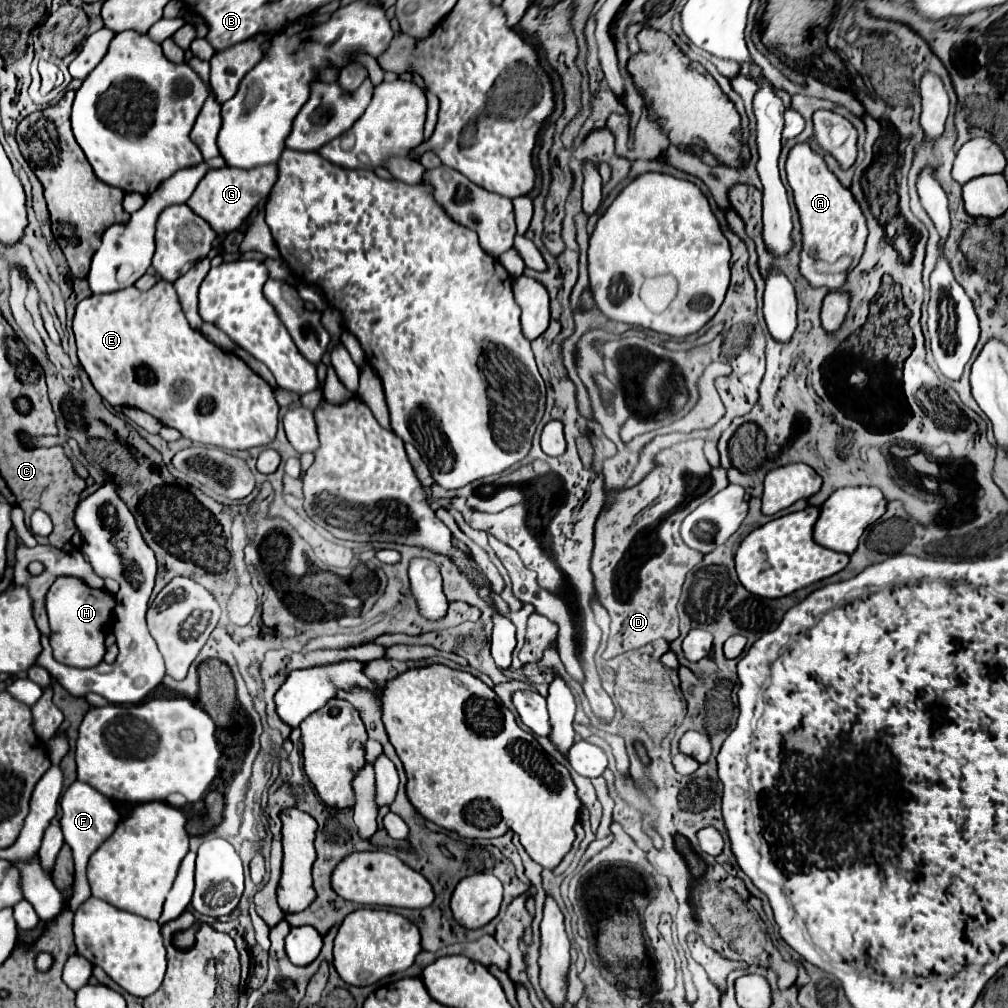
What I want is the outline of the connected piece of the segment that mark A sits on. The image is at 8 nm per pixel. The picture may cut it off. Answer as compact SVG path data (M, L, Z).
M795 144L791 148L787 158L787 180L793 188L795 206L803 226L801 274L811 284L825 286L829 292L843 292L843 284L849 272L859 264L865 248L865 216L853 194L841 186L833 172L829 172L823 156L811 150L809 144Z

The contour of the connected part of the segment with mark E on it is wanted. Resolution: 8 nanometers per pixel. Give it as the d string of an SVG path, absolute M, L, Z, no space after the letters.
M159 280L147 292L131 286L81 300L73 318L73 332L83 370L89 374L101 398L111 406L131 406L149 412L163 426L177 428L185 438L205 446L249 450L273 442L279 424L279 406L273 388L233 352L221 350L187 324L171 282Z

